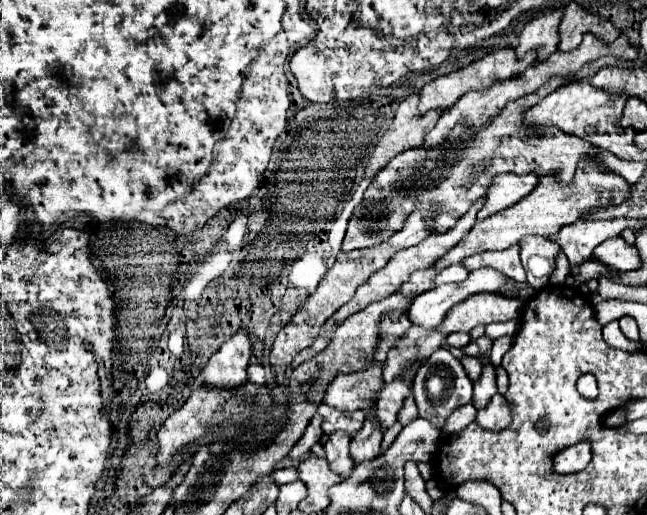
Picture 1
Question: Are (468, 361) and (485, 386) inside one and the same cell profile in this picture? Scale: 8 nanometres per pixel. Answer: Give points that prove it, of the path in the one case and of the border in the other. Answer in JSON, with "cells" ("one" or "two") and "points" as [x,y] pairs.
{"cells":"two","points":[[472,381],[475,381],[477,380],[477,378],[481,377],[481,372],[483,371],[483,366],[486,361]]}

